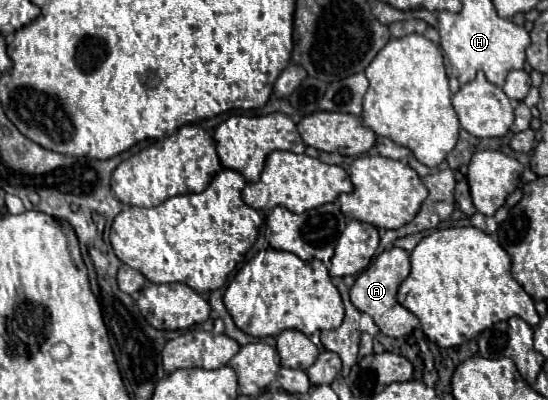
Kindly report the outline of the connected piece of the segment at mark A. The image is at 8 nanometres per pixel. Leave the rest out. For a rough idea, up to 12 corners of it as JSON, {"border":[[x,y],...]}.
{"border":[[381,252],[351,288],[353,306],[385,336],[419,324],[397,302],[409,252]]}

